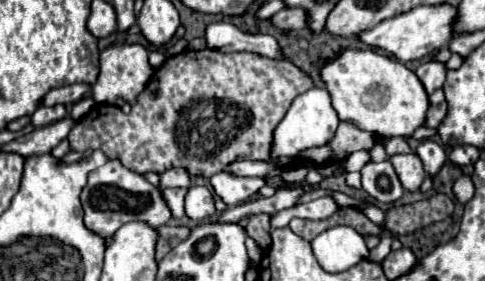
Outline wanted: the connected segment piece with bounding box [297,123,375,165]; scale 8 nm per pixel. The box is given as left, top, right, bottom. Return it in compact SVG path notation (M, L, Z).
M341 123L337 129L337 137L333 137L329 145L323 145L321 149L309 149L309 153L301 153L297 161L307 161L313 165L323 165L329 163L331 159L343 161L349 153L357 149L371 149L373 143L375 143L373 133L365 133L349 123Z

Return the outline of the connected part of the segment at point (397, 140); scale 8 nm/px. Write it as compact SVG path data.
M393 137L387 141L387 155L389 157L393 157L397 153L409 153L409 151L411 151L411 147L407 145L407 141L403 137Z

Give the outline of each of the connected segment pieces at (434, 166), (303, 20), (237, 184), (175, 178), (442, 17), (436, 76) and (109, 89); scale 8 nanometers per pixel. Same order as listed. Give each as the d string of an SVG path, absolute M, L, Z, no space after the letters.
M423 139L415 153L421 157L421 161L425 165L425 171L429 175L435 175L441 169L441 165L445 163L445 159L447 159L445 149L439 143L435 143L433 139Z
M285 7L283 11L275 13L271 17L271 21L273 21L273 25L277 25L281 29L301 29L309 21L307 15L309 15L309 11L303 7Z
M221 171L211 177L211 185L215 193L227 203L227 207L235 207L237 203L253 197L259 187L265 185L259 177L237 177L231 171Z
M169 169L161 175L161 189L165 187L191 187L191 177L185 169Z
M449 3L421 5L417 9L411 9L409 13L403 13L403 15L389 19L389 21L383 21L375 29L361 33L359 39L367 45L373 45L373 47L379 47L379 49L393 53L403 63L411 61L411 59L423 59L423 57L437 53L441 47L449 45L449 41L453 39L453 33L455 33L457 11L459 9L455 5L449 5Z
M437 61L423 63L415 73L421 79L427 95L433 95L433 91L441 89L445 83L445 65L443 63L437 63Z
M129 43L111 45L101 53L101 73L99 73L97 85L91 88L91 97L96 104L113 104L114 99L117 98L133 103L137 93L145 89L151 75L153 75L153 69L149 65L149 53L143 45L129 45Z

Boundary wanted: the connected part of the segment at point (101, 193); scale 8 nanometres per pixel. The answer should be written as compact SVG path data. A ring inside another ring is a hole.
M107 161L103 167L89 173L89 181L81 193L85 211L85 225L105 237L109 243L113 233L129 221L147 221L153 227L161 227L171 219L171 211L161 199L159 187L151 185L143 175L125 169L119 161Z

